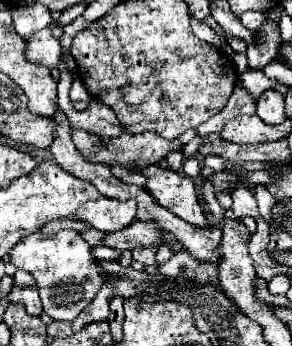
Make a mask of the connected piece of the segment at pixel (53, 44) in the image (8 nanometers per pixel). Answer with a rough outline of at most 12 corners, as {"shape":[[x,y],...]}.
{"shape":[[48,28],[26,38],[30,62],[56,68],[62,46]]}

